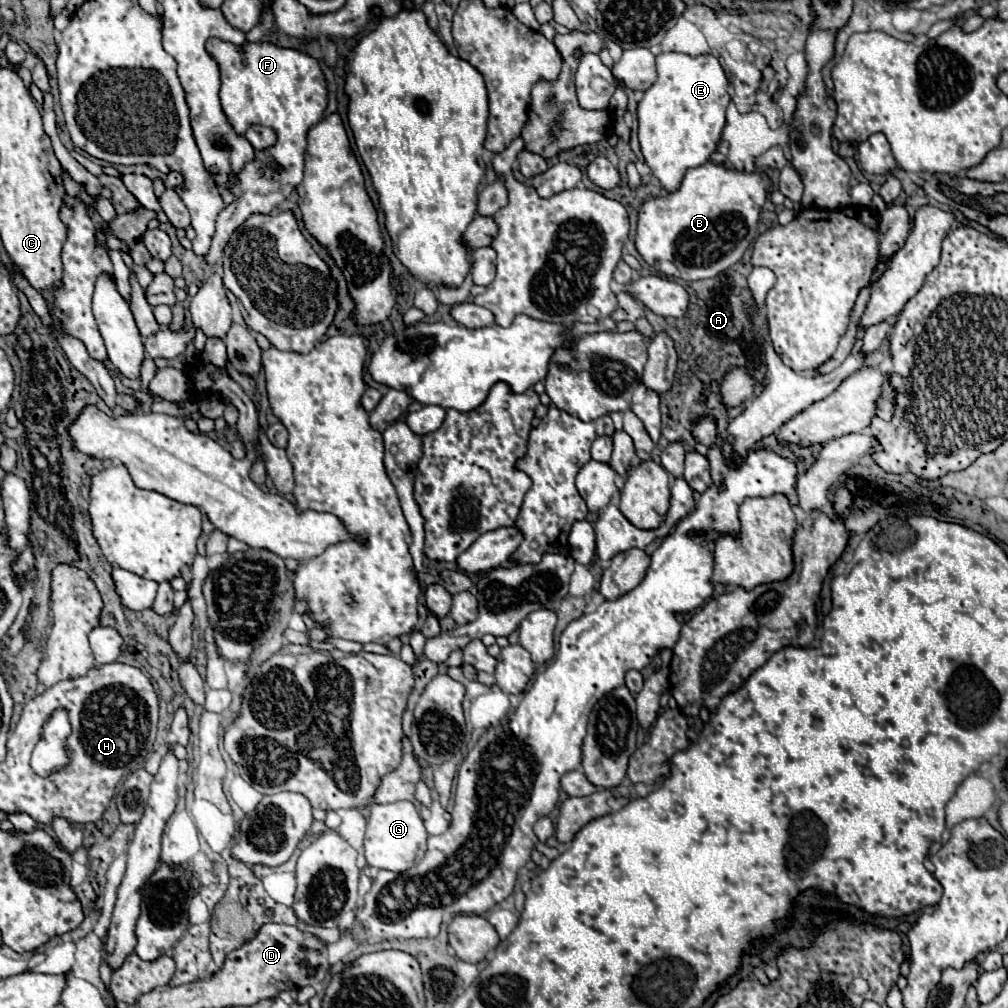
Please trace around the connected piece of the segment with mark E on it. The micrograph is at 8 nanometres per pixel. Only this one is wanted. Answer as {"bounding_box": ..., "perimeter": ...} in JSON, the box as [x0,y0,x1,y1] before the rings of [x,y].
{"bounding_box":[638,52,730,192],"perimeter":[[[662,52],[656,56],[658,80],[644,92],[644,98],[638,104],[638,138],[640,148],[650,166],[652,174],[660,178],[666,192],[672,192],[680,186],[688,168],[702,166],[708,162],[708,156],[716,150],[720,132],[724,128],[724,112],[730,102],[728,94],[728,78],[724,76],[724,68],[714,54],[690,56],[682,52]]]}

